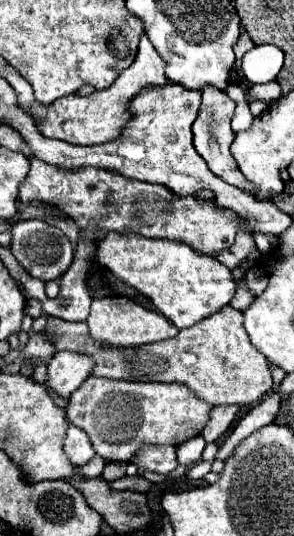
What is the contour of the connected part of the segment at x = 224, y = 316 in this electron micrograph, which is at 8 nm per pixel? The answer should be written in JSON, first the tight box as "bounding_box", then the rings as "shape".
{"bounding_box":[44,306,272,406],"shape":[[[226,306],[224,310],[218,310],[198,324],[180,330],[174,338],[124,350],[98,348],[92,338],[88,338],[86,322],[74,324],[50,316],[44,332],[54,342],[56,350],[84,350],[92,354],[96,360],[92,376],[138,382],[178,382],[188,386],[196,396],[200,396],[200,400],[212,406],[250,406],[272,388],[272,374],[266,358],[252,346],[242,322],[242,312]]]}

